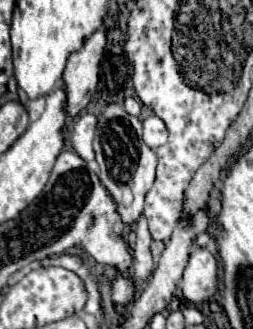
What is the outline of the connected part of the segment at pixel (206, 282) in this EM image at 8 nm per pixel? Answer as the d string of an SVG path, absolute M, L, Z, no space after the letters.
M193 249L181 279L181 289L191 303L203 303L217 291L217 261L207 249Z

